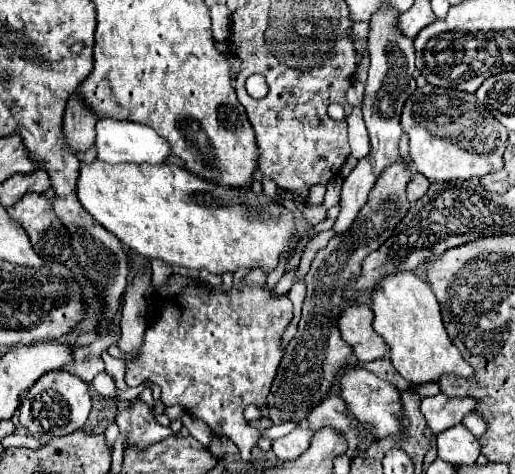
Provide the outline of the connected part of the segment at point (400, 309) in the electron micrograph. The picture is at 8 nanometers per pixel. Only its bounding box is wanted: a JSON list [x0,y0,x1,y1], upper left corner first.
[370,271,472,383]

